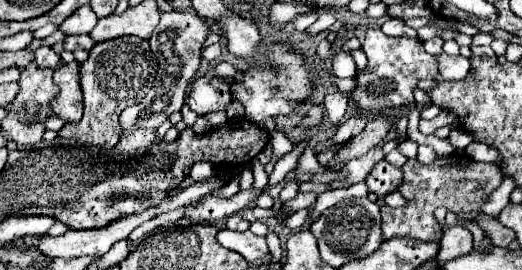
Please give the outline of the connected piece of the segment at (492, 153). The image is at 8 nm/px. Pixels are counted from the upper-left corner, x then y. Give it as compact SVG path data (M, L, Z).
M474 142L466 148L466 154L476 162L490 162L490 164L496 164L502 170L502 158L500 158L500 152L496 148L490 148L482 142Z

